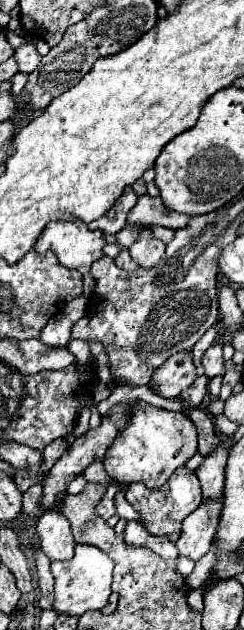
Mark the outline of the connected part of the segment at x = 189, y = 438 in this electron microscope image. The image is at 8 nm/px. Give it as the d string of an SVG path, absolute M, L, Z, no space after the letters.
M143 401L131 405L131 417L127 427L117 435L109 455L105 455L103 465L107 473L117 483L135 483L141 481L149 489L157 489L173 475L175 469L185 467L187 461L197 453L197 429L185 413L173 413L157 409Z

